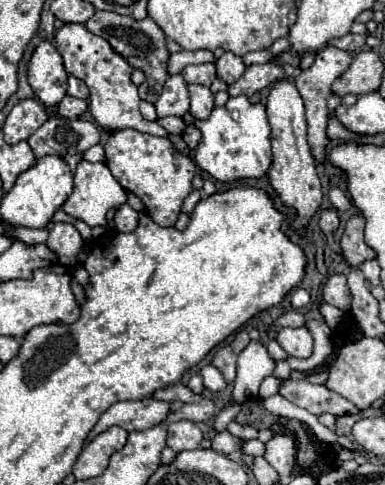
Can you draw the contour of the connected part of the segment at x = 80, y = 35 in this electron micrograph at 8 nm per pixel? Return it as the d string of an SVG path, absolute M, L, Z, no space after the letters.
M70 22L70 24L64 24L56 32L54 46L60 52L60 56L64 58L66 72L70 76L76 76L86 82L90 92L88 109L106 132L134 128L134 130L156 134L156 136L168 136L168 132L158 122L148 122L142 118L142 114L138 110L138 104L140 104L138 86L130 80L134 68L130 66L130 62L124 56L120 56L116 50L112 50L112 46L102 36L88 32L84 28L84 24Z

